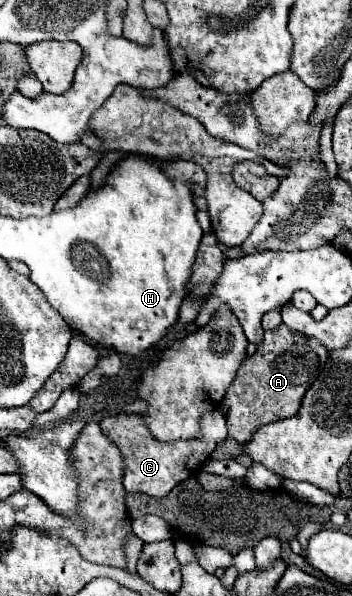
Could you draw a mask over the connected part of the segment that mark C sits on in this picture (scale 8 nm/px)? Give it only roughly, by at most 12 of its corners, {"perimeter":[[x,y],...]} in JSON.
{"perimeter":[[220,411],[202,437],[160,443],[140,415],[100,421],[126,491],[164,497],[228,437]]}

